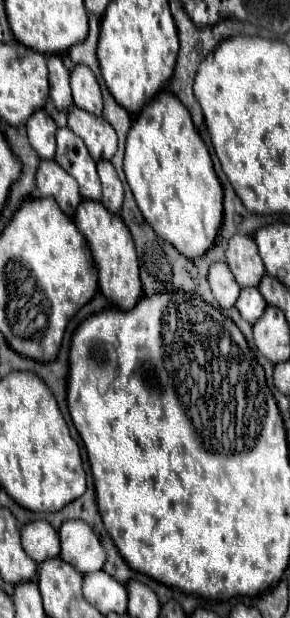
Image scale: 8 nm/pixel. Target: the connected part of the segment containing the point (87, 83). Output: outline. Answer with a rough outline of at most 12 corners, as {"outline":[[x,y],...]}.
{"outline":[[86,65],[70,73],[74,105],[102,115],[102,93]]}

